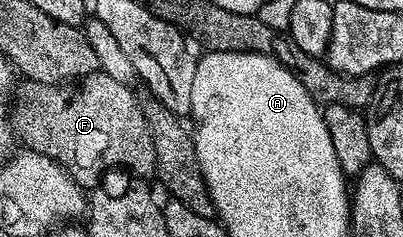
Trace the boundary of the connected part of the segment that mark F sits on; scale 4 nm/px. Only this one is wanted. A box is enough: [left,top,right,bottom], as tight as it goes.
[18,70,157,190]

